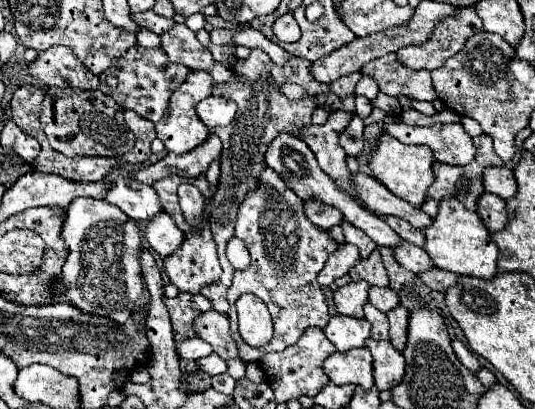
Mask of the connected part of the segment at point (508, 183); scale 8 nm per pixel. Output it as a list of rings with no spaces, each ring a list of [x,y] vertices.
[[[493,166],[487,168],[483,174],[483,182],[485,182],[485,190],[491,194],[497,194],[505,200],[513,198],[517,194],[517,182],[513,176],[513,170],[505,168],[505,166]]]

